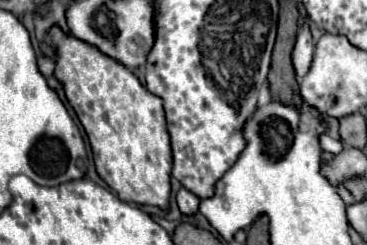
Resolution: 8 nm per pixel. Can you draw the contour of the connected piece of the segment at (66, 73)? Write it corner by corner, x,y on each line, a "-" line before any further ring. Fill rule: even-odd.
58,27
50,29
50,35
58,53
54,75
64,83
66,99
86,129
94,165
102,181
120,201
154,205
168,211
172,193
172,147
166,131
162,99
142,87
130,69
102,55
92,45
78,41
72,35
64,35

